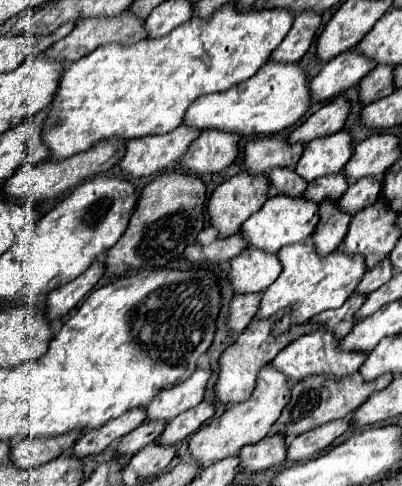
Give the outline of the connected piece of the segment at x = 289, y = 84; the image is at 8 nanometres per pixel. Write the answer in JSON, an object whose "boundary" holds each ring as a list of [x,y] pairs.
{"boundary":[[[268,61],[248,83],[240,83],[240,87],[232,87],[232,91],[216,93],[216,95],[202,95],[196,99],[184,115],[184,125],[208,131],[228,131],[240,137],[250,135],[276,135],[290,129],[312,105],[308,93],[306,73],[298,67],[298,63],[274,63]]]}

